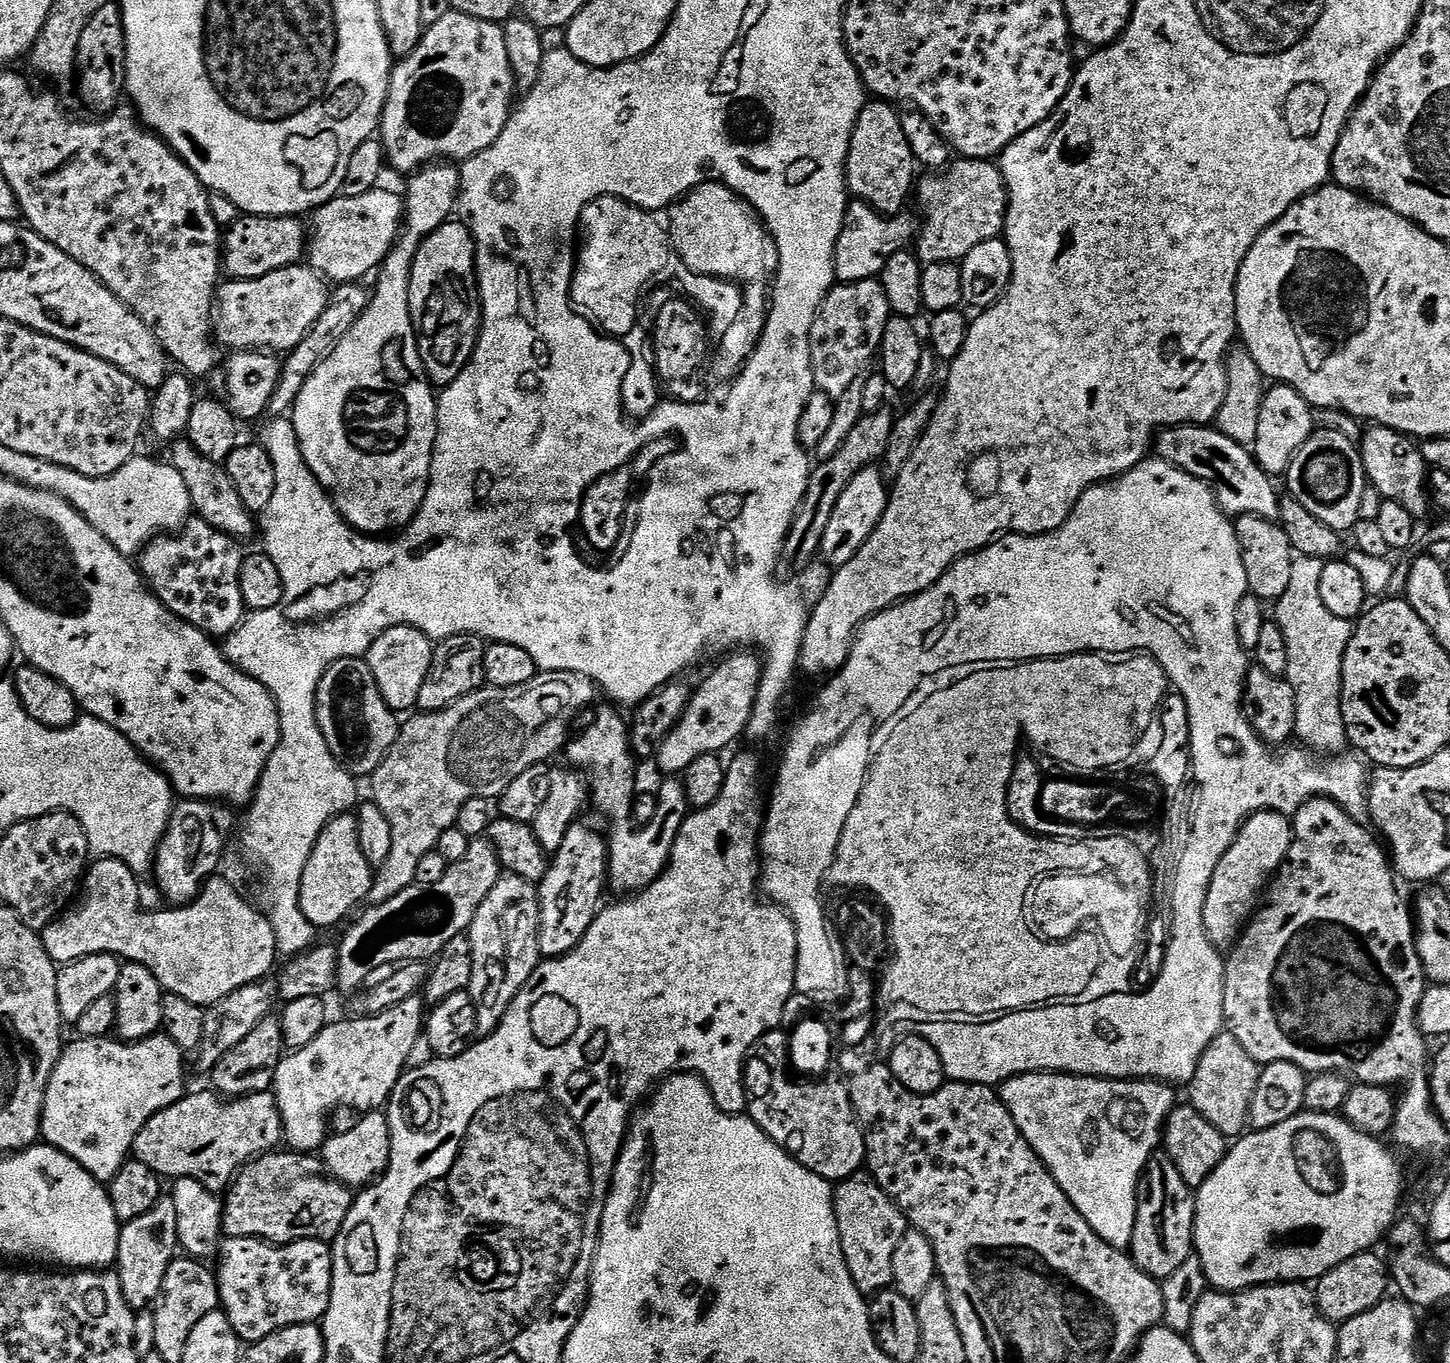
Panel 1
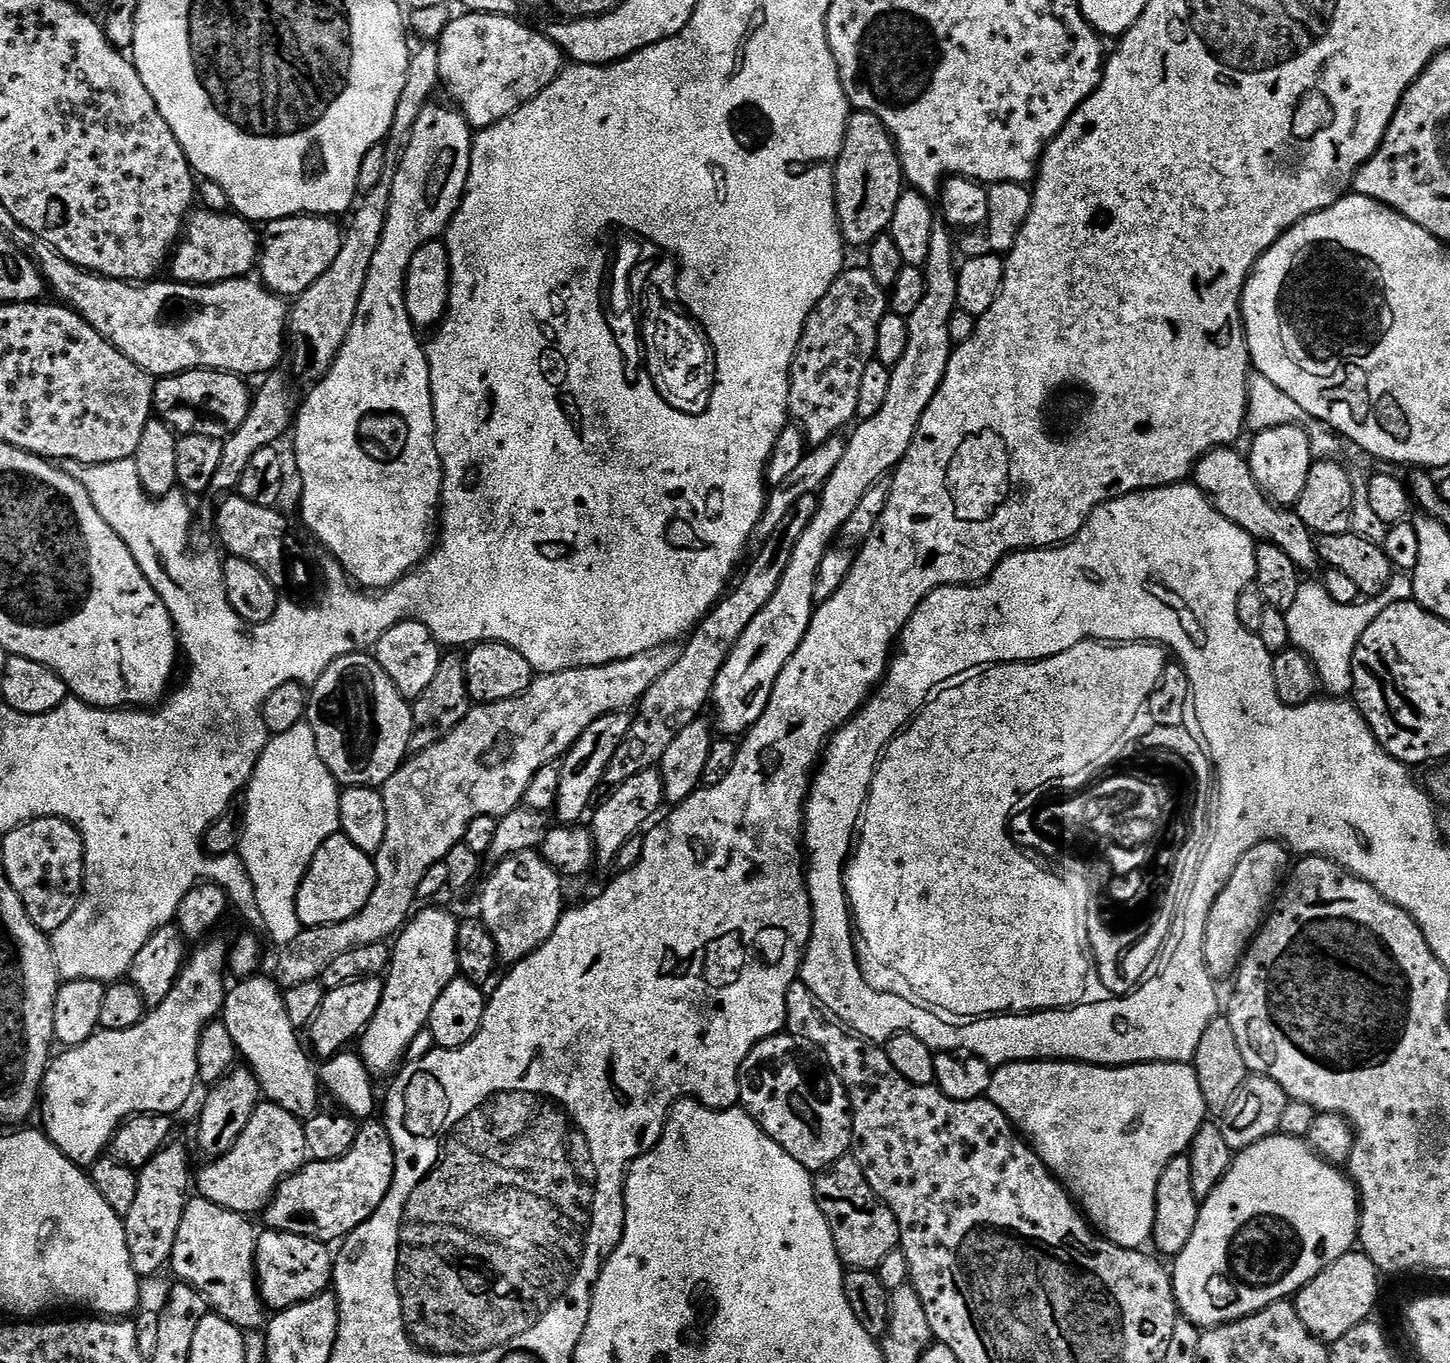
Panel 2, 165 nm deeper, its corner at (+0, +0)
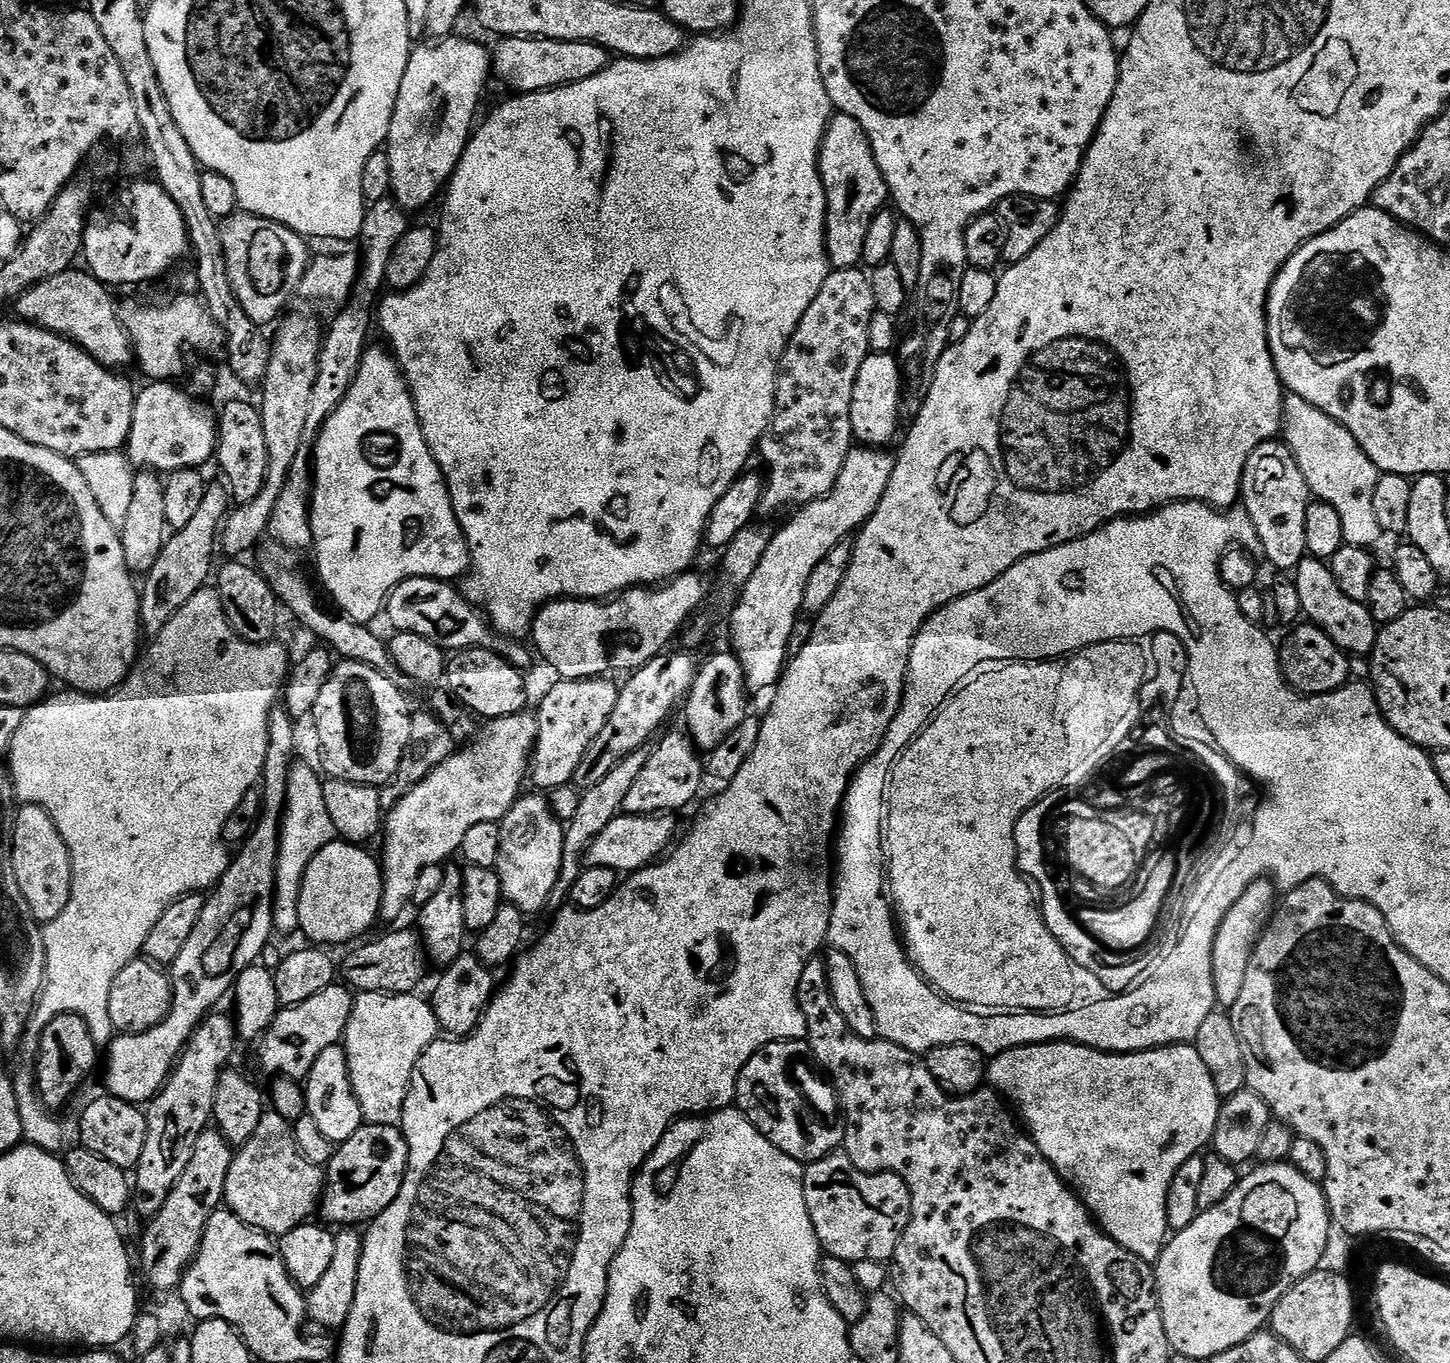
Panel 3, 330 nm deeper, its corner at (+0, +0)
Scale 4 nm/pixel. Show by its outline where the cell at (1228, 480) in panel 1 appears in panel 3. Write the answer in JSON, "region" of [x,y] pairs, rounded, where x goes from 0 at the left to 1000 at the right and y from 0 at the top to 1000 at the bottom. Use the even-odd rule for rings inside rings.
{"region":[[[900,407],[899,412],[892,418],[892,425],[901,457],[911,461],[930,482],[946,482],[949,473],[950,459],[945,450],[943,442],[928,439],[928,436],[923,433],[923,427],[920,427],[918,416],[906,408]]]}

